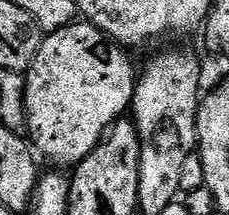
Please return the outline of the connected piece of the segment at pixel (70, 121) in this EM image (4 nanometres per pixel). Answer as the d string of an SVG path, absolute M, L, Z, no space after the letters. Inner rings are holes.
M77 20L61 30L53 30L41 41L38 56L26 71L26 134L41 159L49 158L56 168L74 168L86 160L94 148L98 148L108 127L129 113L136 91L138 70L132 67L128 54L129 51L119 42L112 41L97 26L83 20Z

